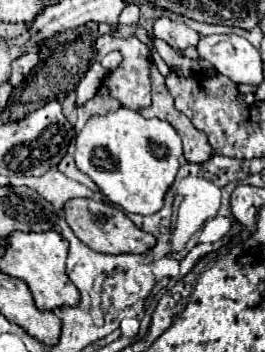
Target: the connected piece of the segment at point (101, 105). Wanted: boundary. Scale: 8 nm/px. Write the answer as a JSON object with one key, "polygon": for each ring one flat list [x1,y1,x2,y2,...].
{"polygon":[[102,84,102,86,98,88,98,92,96,92,94,98,90,98,86,104,78,106,78,118,76,118,76,124,74,124,76,132,82,130,82,126,88,122,88,118,92,118,92,116,96,116,96,114,112,112,112,110,116,110,118,106,120,106,120,102,108,92,108,86]]}

